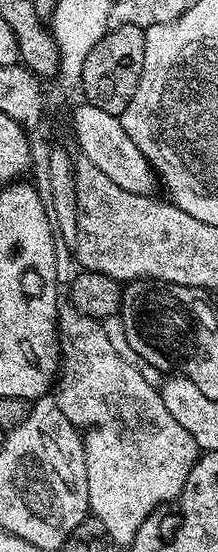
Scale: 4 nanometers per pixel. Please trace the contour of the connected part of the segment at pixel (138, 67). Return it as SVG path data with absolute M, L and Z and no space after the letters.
M119 25L109 30L87 53L87 61L83 61L83 73L79 90L82 91L84 102L95 105L95 109L103 109L103 113L111 113L120 117L127 109L131 97L135 97L135 89L139 89L139 77L143 73L143 53L145 52L145 32L135 25Z

